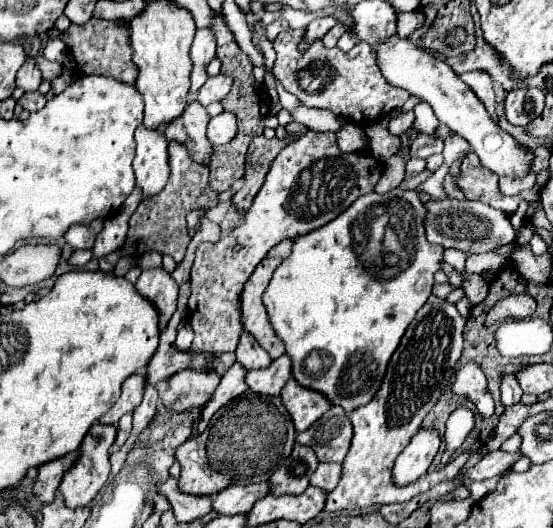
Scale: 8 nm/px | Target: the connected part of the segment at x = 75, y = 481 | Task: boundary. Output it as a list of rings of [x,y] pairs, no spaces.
[[[95,423],[89,433],[85,435],[83,439],[83,445],[81,445],[81,457],[79,461],[73,465],[73,469],[69,469],[59,485],[59,491],[65,499],[65,505],[67,507],[85,507],[89,505],[95,495],[99,493],[99,489],[107,483],[107,477],[109,477],[109,471],[111,471],[111,465],[109,465],[109,447],[113,445],[115,441],[115,427],[111,425],[101,425],[101,423]]]

